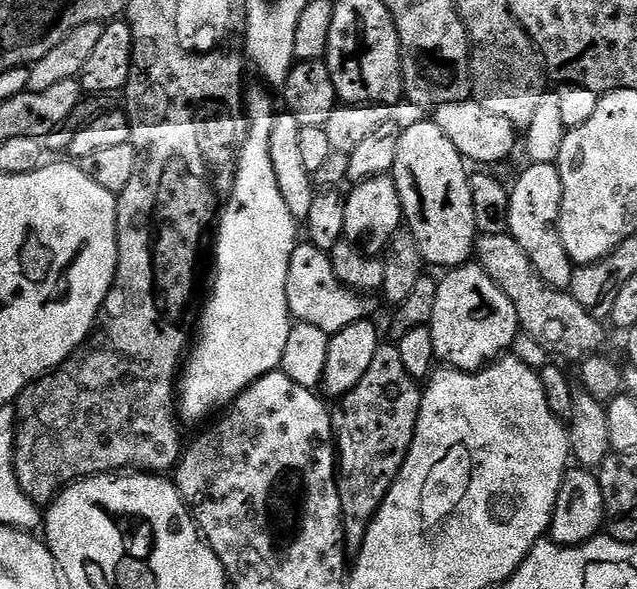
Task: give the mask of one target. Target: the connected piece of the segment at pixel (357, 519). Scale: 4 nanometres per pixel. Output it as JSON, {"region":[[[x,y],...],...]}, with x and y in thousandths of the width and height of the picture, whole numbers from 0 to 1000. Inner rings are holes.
{"region":[[[600,582],[592,587],[589,610],[582,610],[582,625],[576,637],[564,643],[554,666],[534,676],[531,694],[521,696],[526,767],[532,778],[532,808],[529,827],[535,834],[535,876],[542,888],[542,924],[549,934],[565,934],[579,891],[595,868],[608,834],[623,817],[626,800],[648,757],[648,740],[655,713],[661,710],[662,655],[644,637],[626,603],[622,584]]]}

